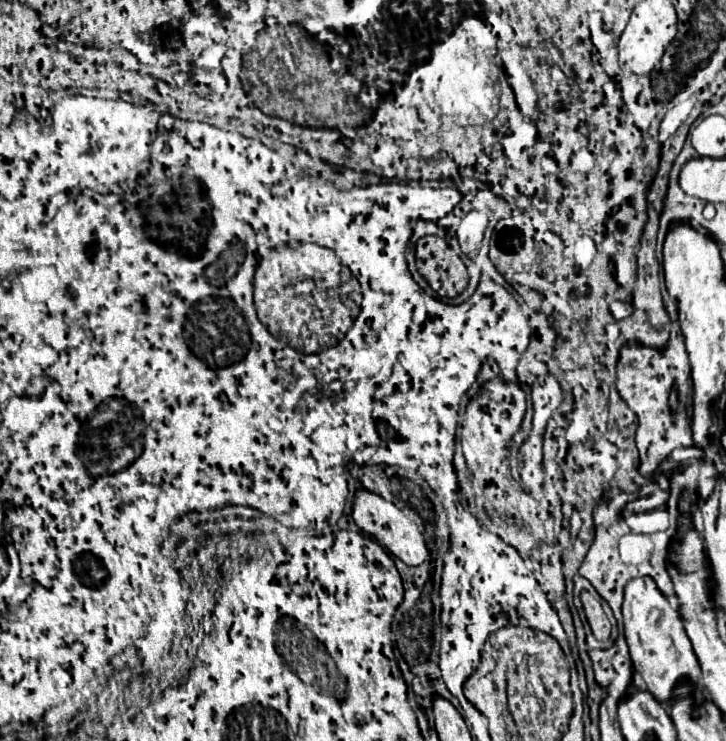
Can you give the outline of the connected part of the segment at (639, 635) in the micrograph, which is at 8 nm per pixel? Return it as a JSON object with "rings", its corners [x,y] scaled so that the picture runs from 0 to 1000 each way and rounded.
{"rings":[[[887,779],[865,784],[860,800],[862,806],[868,806],[868,833],[860,841],[862,868],[868,876],[868,889],[873,900],[884,908],[893,935],[898,935],[906,943],[906,938],[912,938],[915,930],[928,924],[939,911],[959,916],[964,908],[959,884],[953,879],[948,860],[942,857],[931,822],[920,816],[917,806],[901,792],[895,781]]]}

